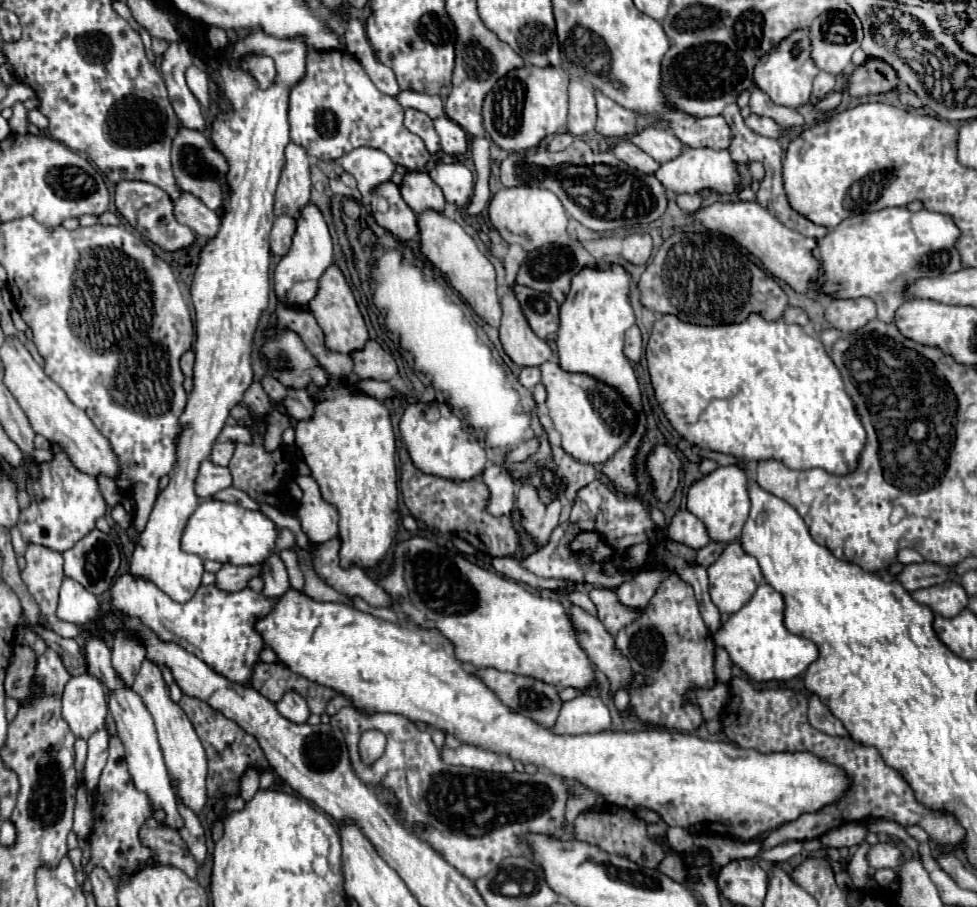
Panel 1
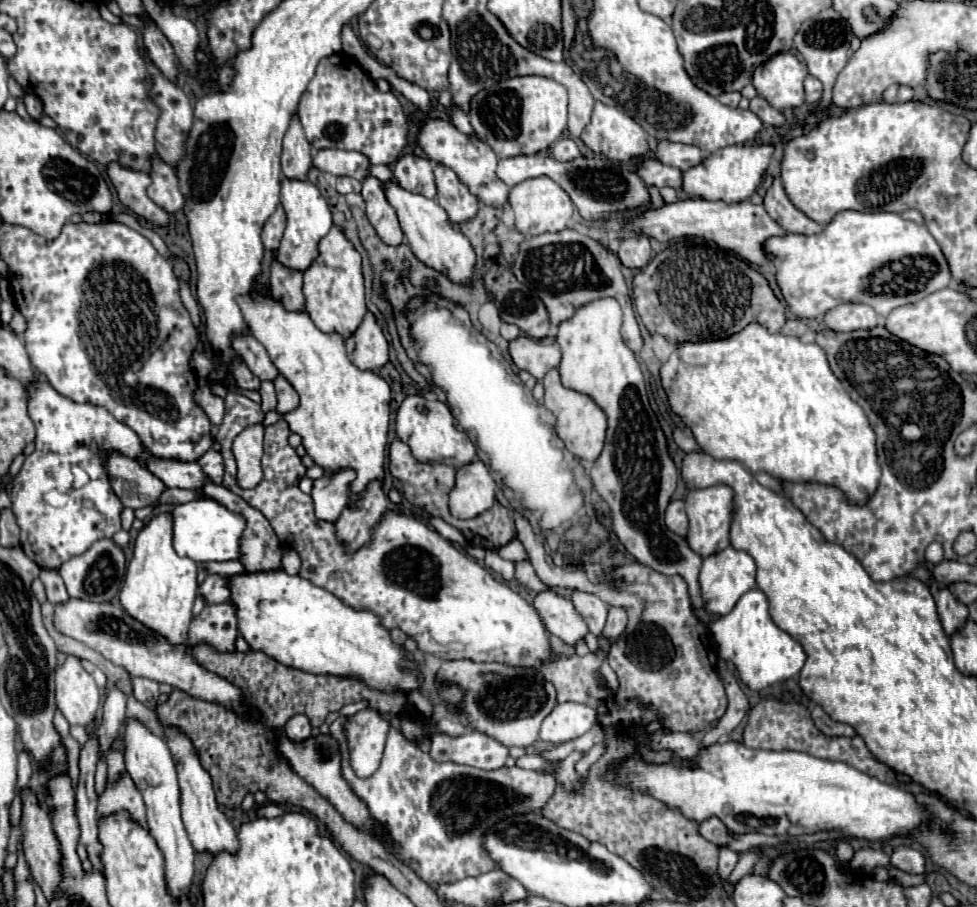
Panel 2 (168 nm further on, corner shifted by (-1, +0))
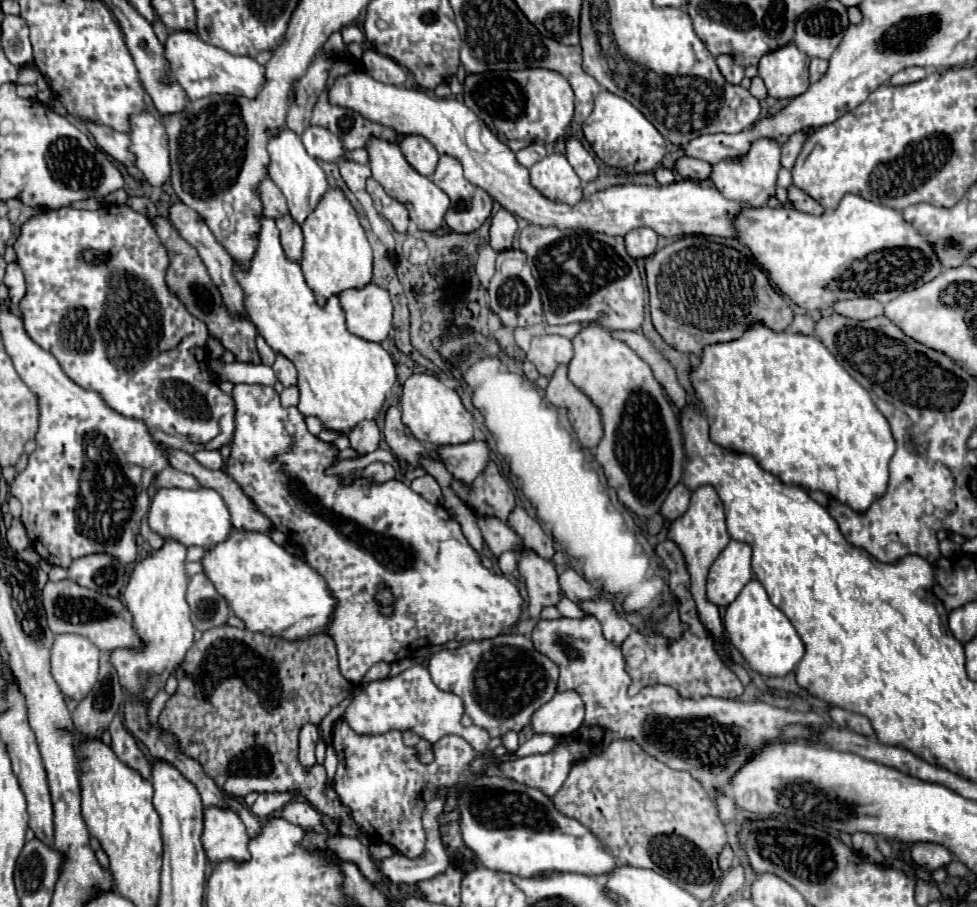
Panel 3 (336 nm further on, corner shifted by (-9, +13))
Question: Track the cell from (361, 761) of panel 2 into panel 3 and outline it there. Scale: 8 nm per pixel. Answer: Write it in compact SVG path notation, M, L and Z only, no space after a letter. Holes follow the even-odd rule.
M412 664L412 668L400 672L398 676L362 684L344 712L344 720L356 732L384 734L388 730L412 730L430 744L436 744L440 738L454 734L462 736L476 752L486 752L490 742L488 732L476 726L464 728L460 724L460 718L462 718L462 700L452 698L452 692L440 690L432 682L428 670L422 664Z

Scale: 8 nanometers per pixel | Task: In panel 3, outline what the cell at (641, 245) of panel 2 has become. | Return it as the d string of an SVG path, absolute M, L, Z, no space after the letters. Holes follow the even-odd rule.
M636 228L624 236L626 250L632 258L648 258L656 252L658 234L652 228Z

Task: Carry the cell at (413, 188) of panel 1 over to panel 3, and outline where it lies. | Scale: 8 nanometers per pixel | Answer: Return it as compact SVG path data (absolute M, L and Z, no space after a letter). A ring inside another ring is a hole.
M402 136L400 150L410 162L410 166L420 172L422 176L432 176L434 168L438 164L438 152L436 148L422 136Z

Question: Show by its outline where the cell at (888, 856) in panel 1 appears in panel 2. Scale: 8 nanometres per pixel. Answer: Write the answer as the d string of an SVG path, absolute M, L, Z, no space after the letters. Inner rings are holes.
M908 845L896 847L890 855L890 865L904 873L924 873L924 853Z

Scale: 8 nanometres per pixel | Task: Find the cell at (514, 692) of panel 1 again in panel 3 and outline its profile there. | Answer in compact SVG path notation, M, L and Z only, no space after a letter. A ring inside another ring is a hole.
M508 632L486 640L472 640L468 644L464 642L456 650L440 650L432 654L428 662L428 672L434 684L438 684L438 688L462 696L464 712L472 718L476 726L484 728L490 734L490 738L498 738L508 730L520 732L522 728L526 728L530 724L530 716L556 694L558 682L558 666L550 658L540 654L534 648L532 640L520 632Z

